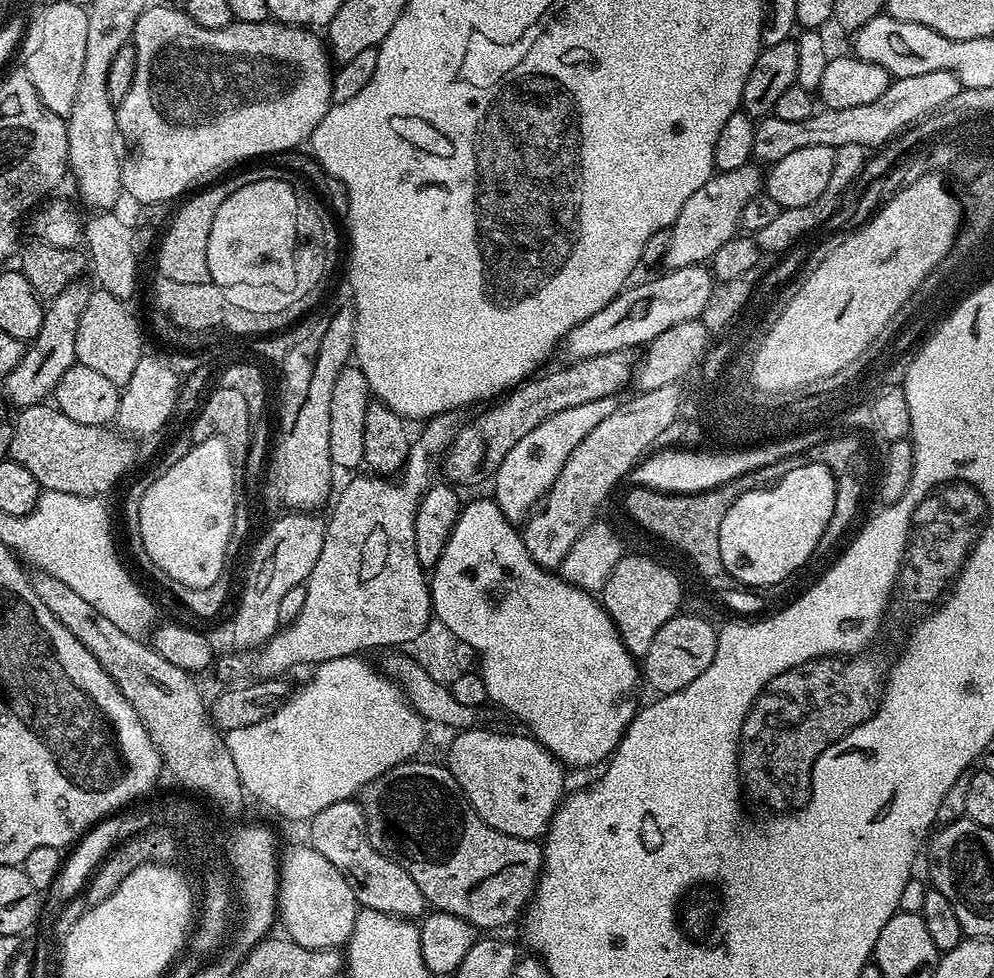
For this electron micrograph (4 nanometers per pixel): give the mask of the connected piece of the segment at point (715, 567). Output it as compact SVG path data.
M853 437L847 440L836 440L836 444L824 444L824 448L818 445L810 449L806 449L803 455L782 458L781 461L774 462L770 466L762 466L753 472L742 474L736 480L728 483L728 488L722 488L721 492L714 492L704 497L676 497L673 492L659 492L653 488L637 488L629 487L629 492L624 496L624 508L628 511L627 519L639 526L649 537L655 538L662 542L665 540L668 544L673 544L676 548L681 548L690 559L696 563L696 568L704 576L719 577L724 572L722 566L722 558L720 557L720 531L722 530L722 518L726 518L726 510L730 510L730 506L734 506L734 502L742 494L754 492L757 488L769 483L768 476L771 478L779 478L790 474L790 470L798 470L798 466L805 464L816 464L819 460L825 460L826 466L832 471L832 476L836 480L836 514L834 519L838 522L840 530L847 529L848 523L856 516L856 507L860 504L860 484L856 481L856 472L852 469L852 459L856 456L857 441Z

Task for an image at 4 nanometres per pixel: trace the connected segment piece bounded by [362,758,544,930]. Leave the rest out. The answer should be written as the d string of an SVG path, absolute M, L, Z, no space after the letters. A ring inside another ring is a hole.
M413 758L406 764L399 764L388 771L387 776L368 784L362 790L362 807L365 816L368 817L368 840L378 851L401 864L406 870L406 874L410 874L410 878L414 878L414 882L418 886L418 890L422 890L425 901L435 911L445 912L446 914L454 914L458 918L462 918L466 922L470 922L473 928L483 930L483 928L504 928L507 924L512 924L521 919L522 913L532 898L532 893L536 890L536 881L540 879L540 869L544 867L544 849L535 840L523 840L522 838L514 838L510 834L501 834L498 830L494 830L494 826L490 826L476 813L468 804L468 799L460 793L458 782L450 774L450 770L443 763L440 764L423 764L423 759Z

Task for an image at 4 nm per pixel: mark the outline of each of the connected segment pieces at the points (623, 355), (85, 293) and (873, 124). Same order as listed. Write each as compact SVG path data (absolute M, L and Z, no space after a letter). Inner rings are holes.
M632 350L598 354L594 358L569 363L569 368L558 368L545 376L537 375L525 380L496 402L501 404L493 403L490 406L493 408L474 417L469 424L459 425L456 437L442 461L443 479L461 486L480 484L487 476L488 479L495 477L498 466L502 466L502 458L506 458L506 454L510 454L510 450L514 450L514 446L518 446L518 442L522 442L522 438L526 438L534 426L546 422L546 418L554 414L562 414L562 410L615 397L615 392L622 391L627 384L631 385L638 367L636 355Z
M84 283L66 286L62 294L47 301L36 339L31 341L18 366L10 370L10 374L6 374L2 381L5 398L16 404L17 409L45 403L55 393L58 382L62 382L62 374L66 374L66 370L70 370L70 366L76 363L74 338L78 338L78 322L82 318L82 310L86 310L86 302L90 302L90 294L94 291L91 283Z
M934 70L934 74L914 74L910 78L893 79L886 94L882 94L882 98L874 98L874 102L866 102L866 106L850 106L850 110L824 108L802 122L786 122L769 114L755 121L756 141L752 160L771 166L786 158L786 154L794 154L794 150L802 150L805 146L838 149L857 144L866 150L879 149L909 126L939 113L961 89L960 79L953 72Z

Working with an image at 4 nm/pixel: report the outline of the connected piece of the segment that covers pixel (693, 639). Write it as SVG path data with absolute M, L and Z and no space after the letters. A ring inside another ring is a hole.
M677 614L662 626L662 630L658 630L658 634L654 634L654 642L650 642L650 650L646 650L642 658L642 676L648 679L656 694L677 692L690 686L690 682L694 682L694 678L714 662L718 628L712 623L711 619L697 614Z

